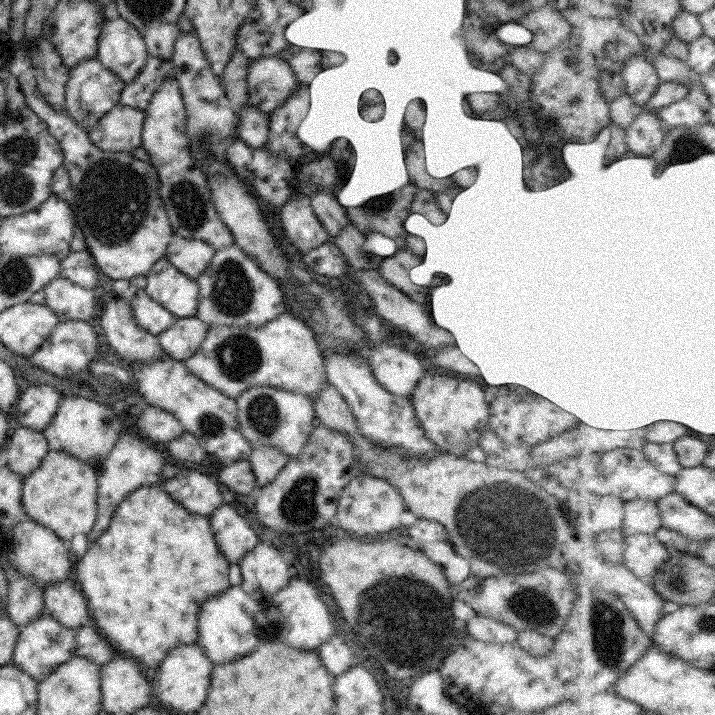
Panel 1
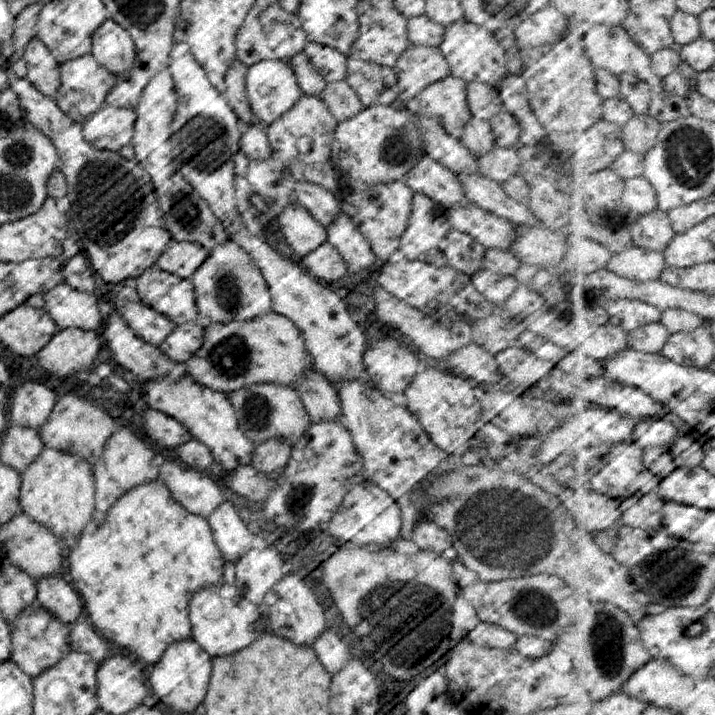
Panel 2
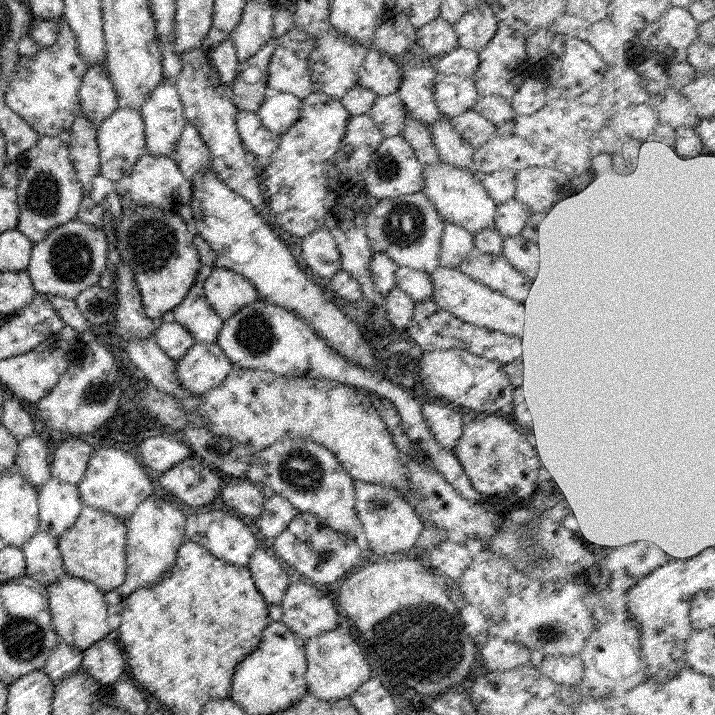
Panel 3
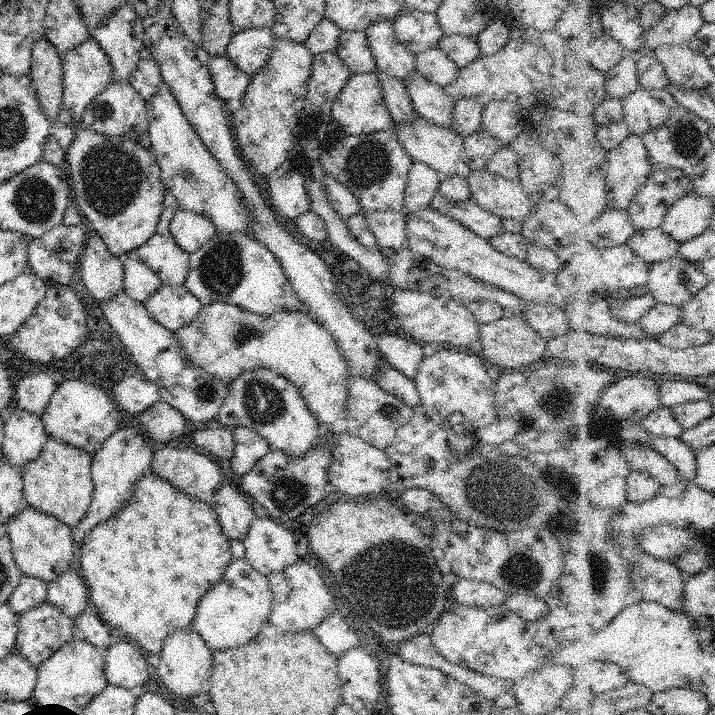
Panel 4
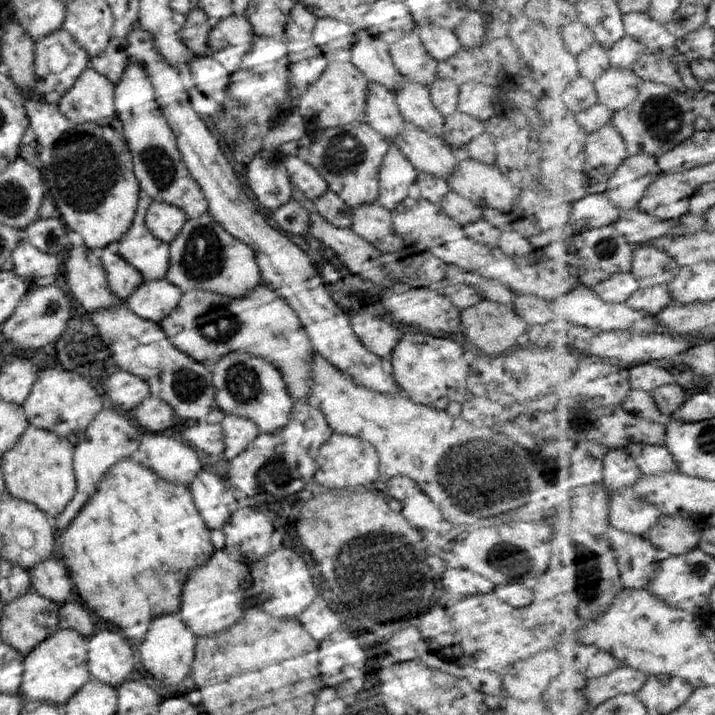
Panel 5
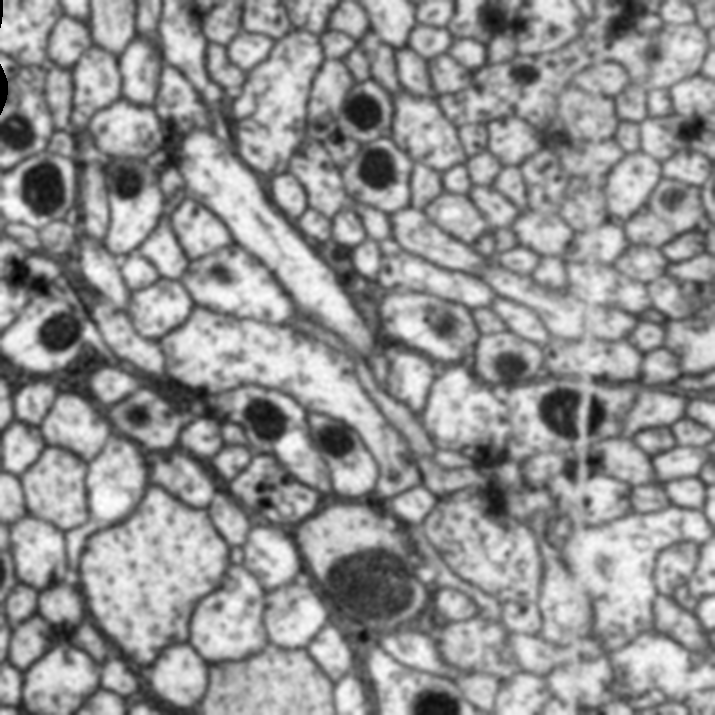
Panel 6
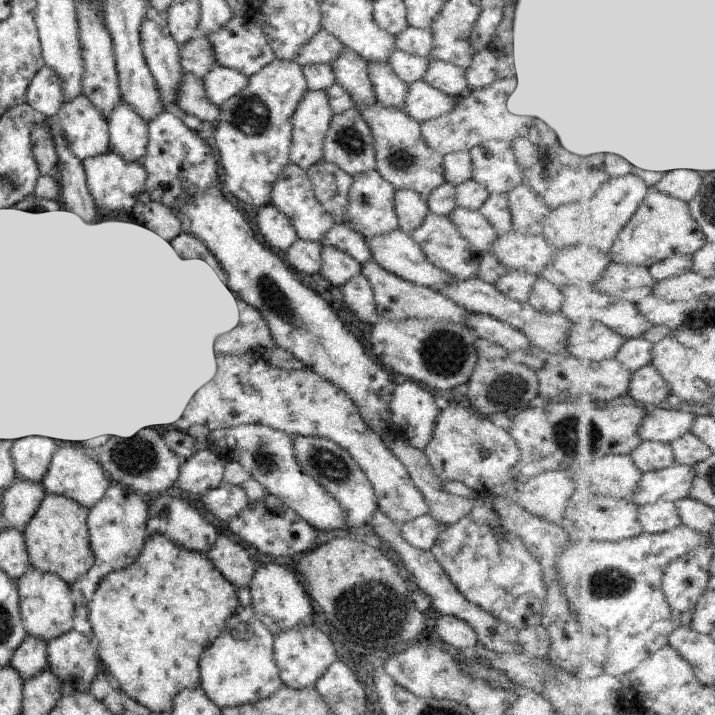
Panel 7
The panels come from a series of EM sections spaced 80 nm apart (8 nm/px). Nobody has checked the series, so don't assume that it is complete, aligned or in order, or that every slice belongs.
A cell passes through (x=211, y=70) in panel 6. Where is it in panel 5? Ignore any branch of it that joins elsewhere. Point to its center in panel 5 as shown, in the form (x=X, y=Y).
(x=207, y=76)

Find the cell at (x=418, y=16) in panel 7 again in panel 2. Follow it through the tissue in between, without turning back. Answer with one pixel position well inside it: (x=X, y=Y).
(x=443, y=8)

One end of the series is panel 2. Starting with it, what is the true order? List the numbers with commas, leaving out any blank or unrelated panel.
2, 1, 5, 4, 3, 6, 7

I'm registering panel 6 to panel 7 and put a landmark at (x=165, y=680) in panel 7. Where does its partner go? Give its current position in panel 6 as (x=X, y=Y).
(x=155, y=642)

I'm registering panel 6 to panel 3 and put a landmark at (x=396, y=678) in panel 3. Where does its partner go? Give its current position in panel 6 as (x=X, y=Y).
(x=352, y=621)

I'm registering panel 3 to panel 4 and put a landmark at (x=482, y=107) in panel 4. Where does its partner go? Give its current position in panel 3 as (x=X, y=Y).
(x=521, y=169)

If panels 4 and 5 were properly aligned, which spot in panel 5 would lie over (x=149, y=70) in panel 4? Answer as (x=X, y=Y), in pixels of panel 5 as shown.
(x=121, y=65)

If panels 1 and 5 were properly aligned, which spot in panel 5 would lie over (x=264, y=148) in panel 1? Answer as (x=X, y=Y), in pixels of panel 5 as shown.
(x=234, y=107)

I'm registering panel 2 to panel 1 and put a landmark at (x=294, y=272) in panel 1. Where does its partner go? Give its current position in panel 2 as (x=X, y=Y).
(x=288, y=276)

